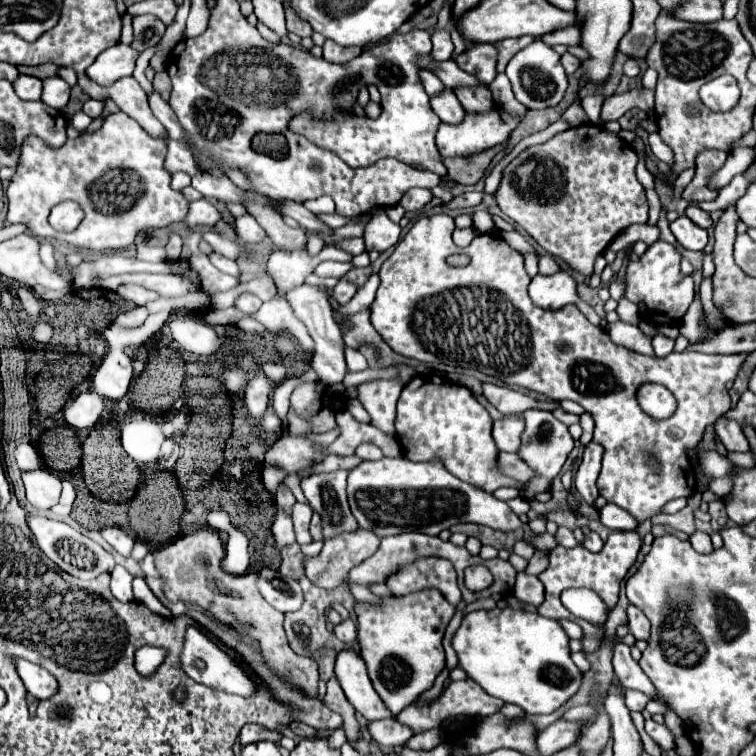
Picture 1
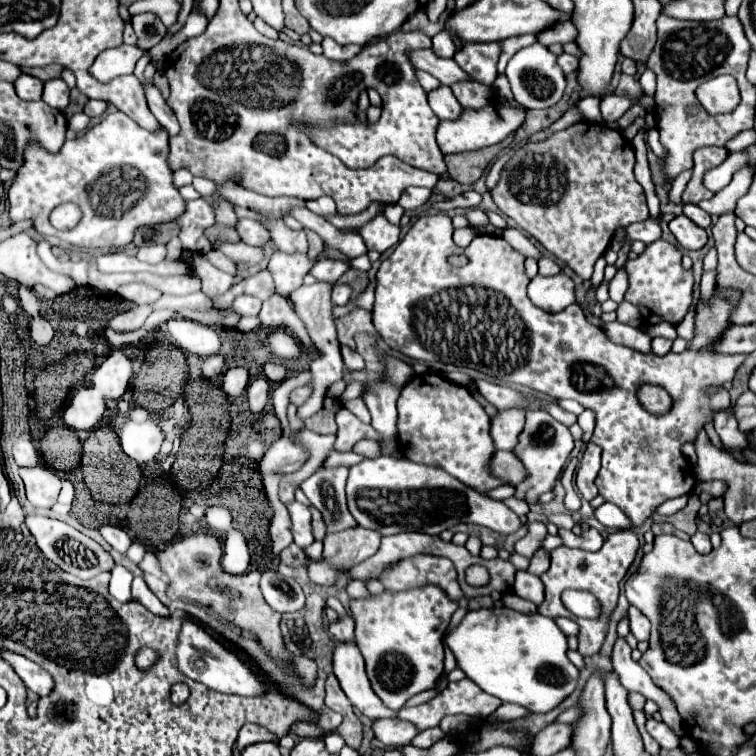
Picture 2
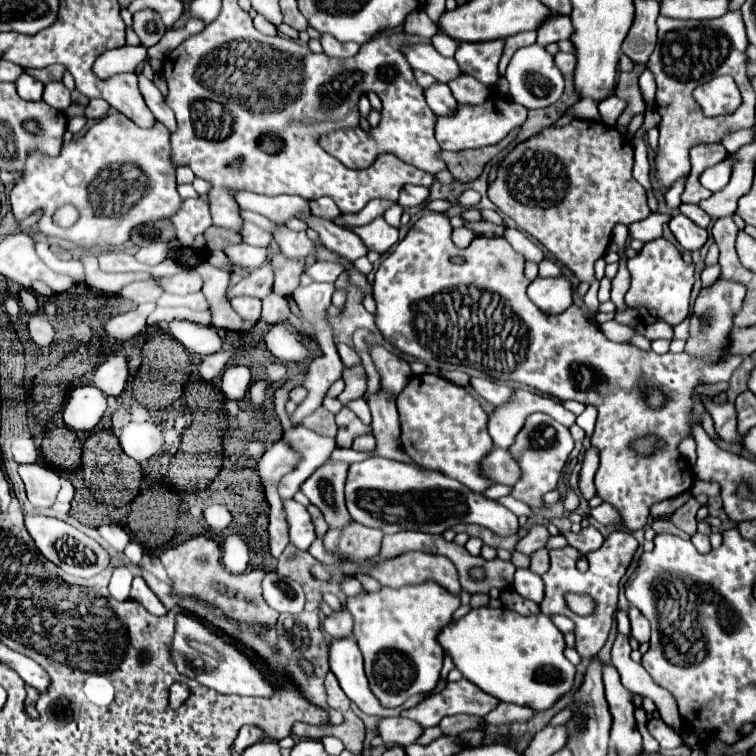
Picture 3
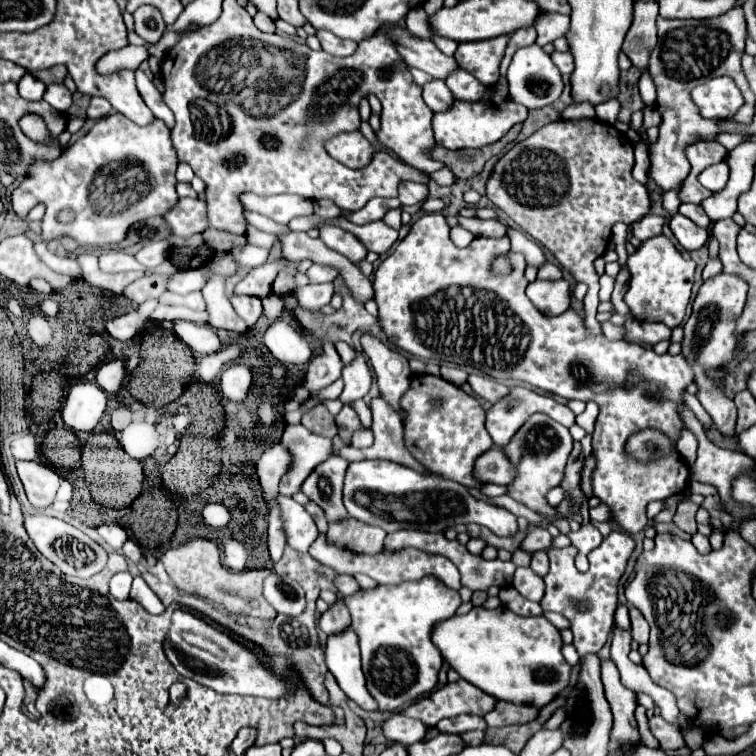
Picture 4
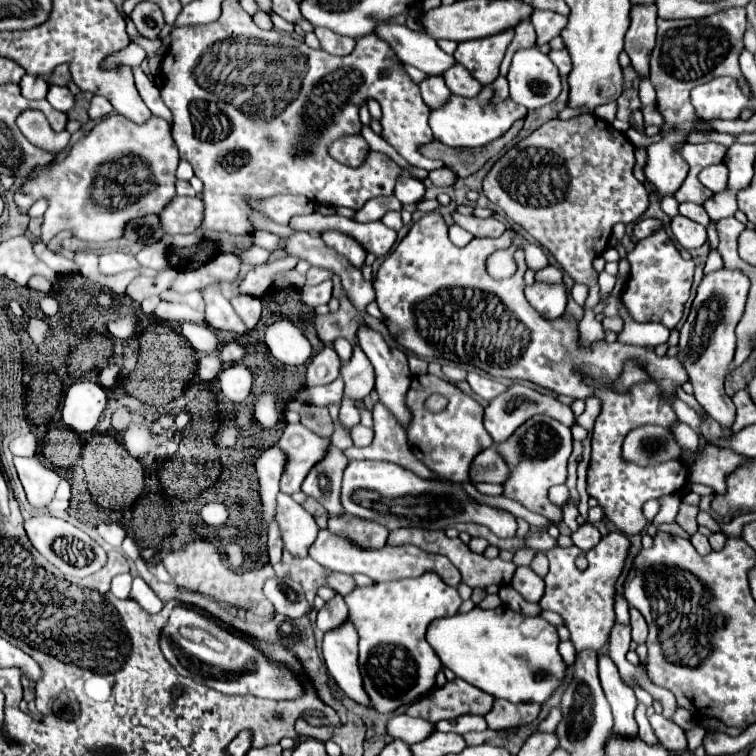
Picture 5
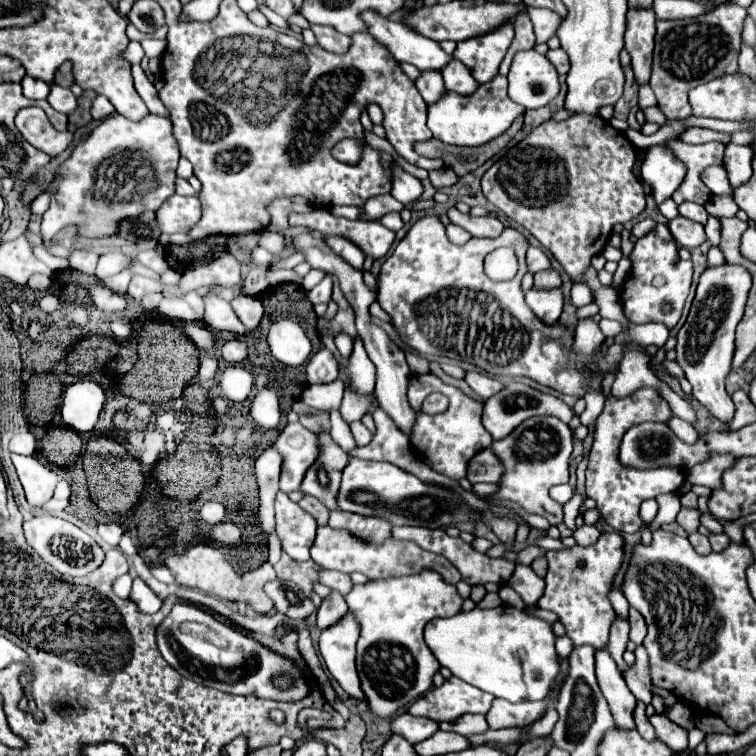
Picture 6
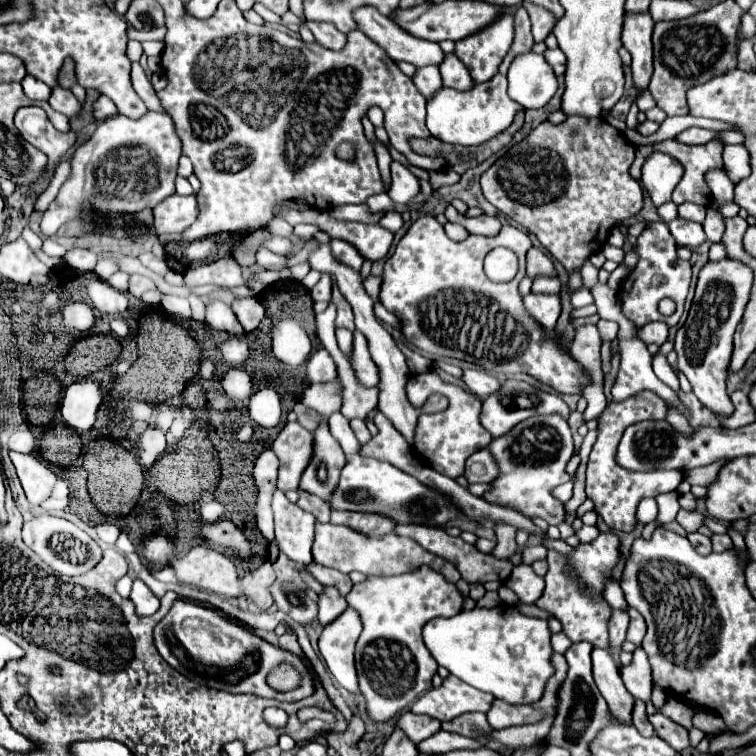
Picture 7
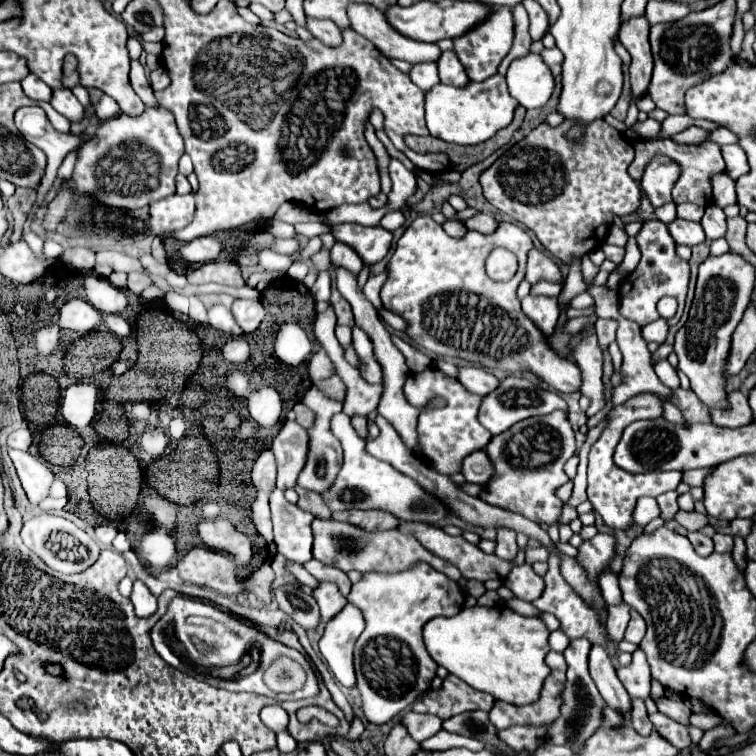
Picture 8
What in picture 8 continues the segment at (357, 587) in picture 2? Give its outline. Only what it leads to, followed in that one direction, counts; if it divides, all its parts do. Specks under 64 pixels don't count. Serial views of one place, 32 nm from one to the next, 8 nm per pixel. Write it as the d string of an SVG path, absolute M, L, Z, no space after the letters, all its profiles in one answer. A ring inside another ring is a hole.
M308 560L306 564L304 564L304 568L316 578L316 580L330 580L330 582L336 582L338 584L338 588L340 588L340 592L344 594L344 596L348 596L348 592L350 592L350 580L348 580L348 576L344 574L344 572L340 572L340 568L334 568L334 566L328 566L328 564L320 564L320 560Z

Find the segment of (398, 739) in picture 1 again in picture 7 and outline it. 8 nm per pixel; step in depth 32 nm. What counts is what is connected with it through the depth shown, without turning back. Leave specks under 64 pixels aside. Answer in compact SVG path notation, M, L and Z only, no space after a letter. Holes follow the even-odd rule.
M404 712L396 722L396 726L402 728L408 734L408 738L414 740L416 744L436 734L440 730L440 724L442 722L432 720L432 716L416 716L414 712Z

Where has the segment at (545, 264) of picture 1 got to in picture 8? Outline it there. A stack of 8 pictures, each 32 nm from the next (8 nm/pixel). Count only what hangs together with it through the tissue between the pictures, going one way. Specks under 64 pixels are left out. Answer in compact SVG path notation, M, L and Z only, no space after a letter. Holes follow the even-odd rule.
M538 282L538 284L534 284L532 286L532 290L530 290L530 294L532 296L558 296L560 294L560 284L554 284L554 282Z

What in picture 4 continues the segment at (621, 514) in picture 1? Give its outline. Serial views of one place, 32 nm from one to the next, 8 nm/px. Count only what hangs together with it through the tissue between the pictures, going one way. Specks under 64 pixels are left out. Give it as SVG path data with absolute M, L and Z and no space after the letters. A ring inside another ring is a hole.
M604 504L590 508L589 516L592 522L608 522L610 520L610 512L608 512L608 508Z

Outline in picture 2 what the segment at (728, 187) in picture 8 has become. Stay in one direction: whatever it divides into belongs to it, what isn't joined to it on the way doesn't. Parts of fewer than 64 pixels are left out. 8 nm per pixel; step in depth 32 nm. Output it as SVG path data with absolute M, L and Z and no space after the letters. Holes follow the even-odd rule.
M742 152L728 154L728 158L726 158L720 166L716 166L716 168L712 168L712 170L708 170L708 172L704 174L704 180L702 180L704 186L706 186L708 190L712 190L712 192L722 190L722 188L730 182L732 174L740 168L740 160L746 160L746 156L744 156Z

